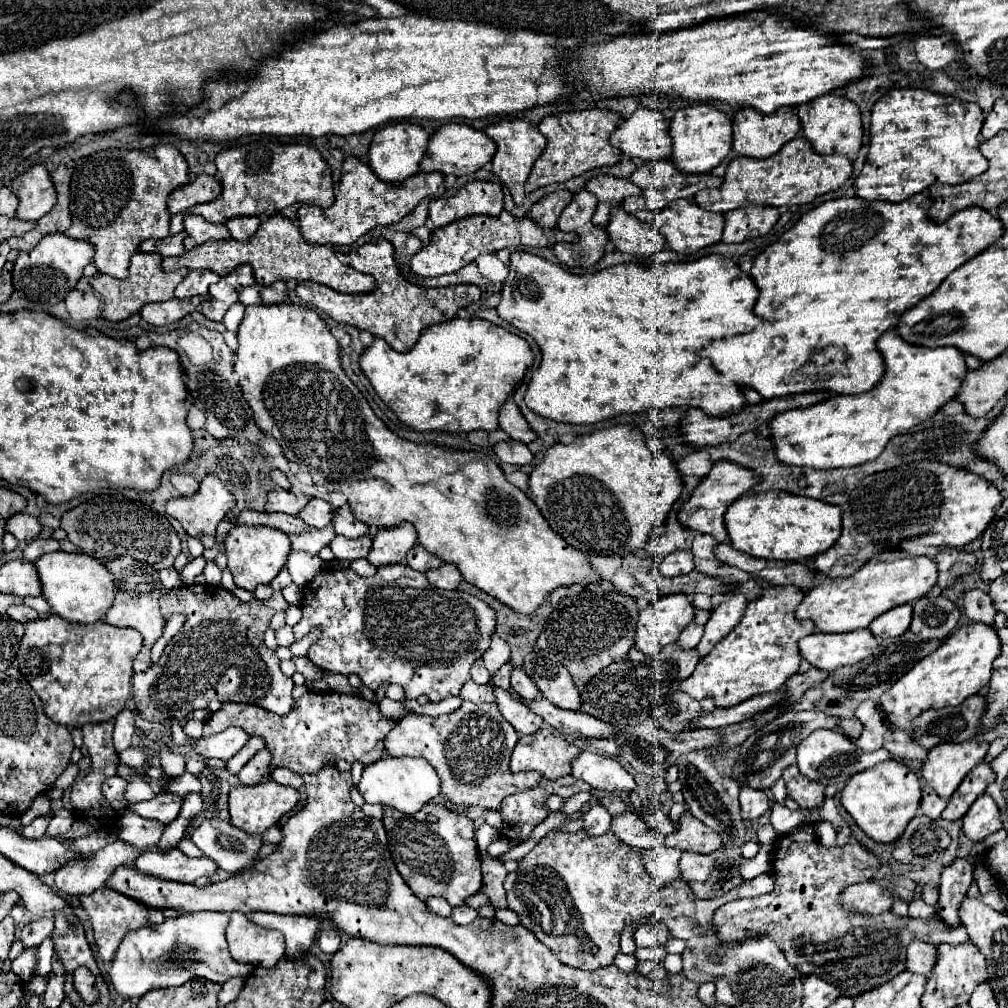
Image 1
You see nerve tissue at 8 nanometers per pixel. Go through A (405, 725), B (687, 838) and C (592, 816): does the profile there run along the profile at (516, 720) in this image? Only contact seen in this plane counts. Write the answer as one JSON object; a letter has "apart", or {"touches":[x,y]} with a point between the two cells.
{"A":{"touches":[506,719]},"B":"apart","C":"apart"}

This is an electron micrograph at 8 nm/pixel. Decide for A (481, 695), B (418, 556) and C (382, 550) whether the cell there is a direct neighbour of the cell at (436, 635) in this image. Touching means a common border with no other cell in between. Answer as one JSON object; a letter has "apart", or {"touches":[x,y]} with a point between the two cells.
{"A":{"touches":[462,686]},"B":{"touches":[414,569]},"C":{"touches":[392,564]}}

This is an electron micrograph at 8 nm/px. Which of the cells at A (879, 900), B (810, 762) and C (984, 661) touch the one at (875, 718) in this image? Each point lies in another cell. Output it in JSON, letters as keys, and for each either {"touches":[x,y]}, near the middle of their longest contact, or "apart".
{"A":"apart","B":{"touches":[865,751]},"C":{"touches":[883,714]}}

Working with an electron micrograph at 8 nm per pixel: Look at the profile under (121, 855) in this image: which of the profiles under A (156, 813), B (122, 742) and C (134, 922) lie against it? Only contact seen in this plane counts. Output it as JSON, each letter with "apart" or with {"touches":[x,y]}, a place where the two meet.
{"A":"apart","B":"apart","C":{"touches":[91,892]}}

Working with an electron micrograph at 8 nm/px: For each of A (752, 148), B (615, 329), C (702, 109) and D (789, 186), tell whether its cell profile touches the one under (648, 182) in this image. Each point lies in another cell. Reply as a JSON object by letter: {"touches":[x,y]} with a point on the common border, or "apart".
{"A":"apart","B":"apart","C":{"touches":[686,172]},"D":{"touches":[708,187]}}

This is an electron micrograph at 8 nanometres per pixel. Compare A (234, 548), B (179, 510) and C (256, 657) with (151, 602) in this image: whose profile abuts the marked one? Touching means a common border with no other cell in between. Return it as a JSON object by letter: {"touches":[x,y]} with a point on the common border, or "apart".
{"A":"apart","B":"apart","C":{"touches":[159,607]}}

